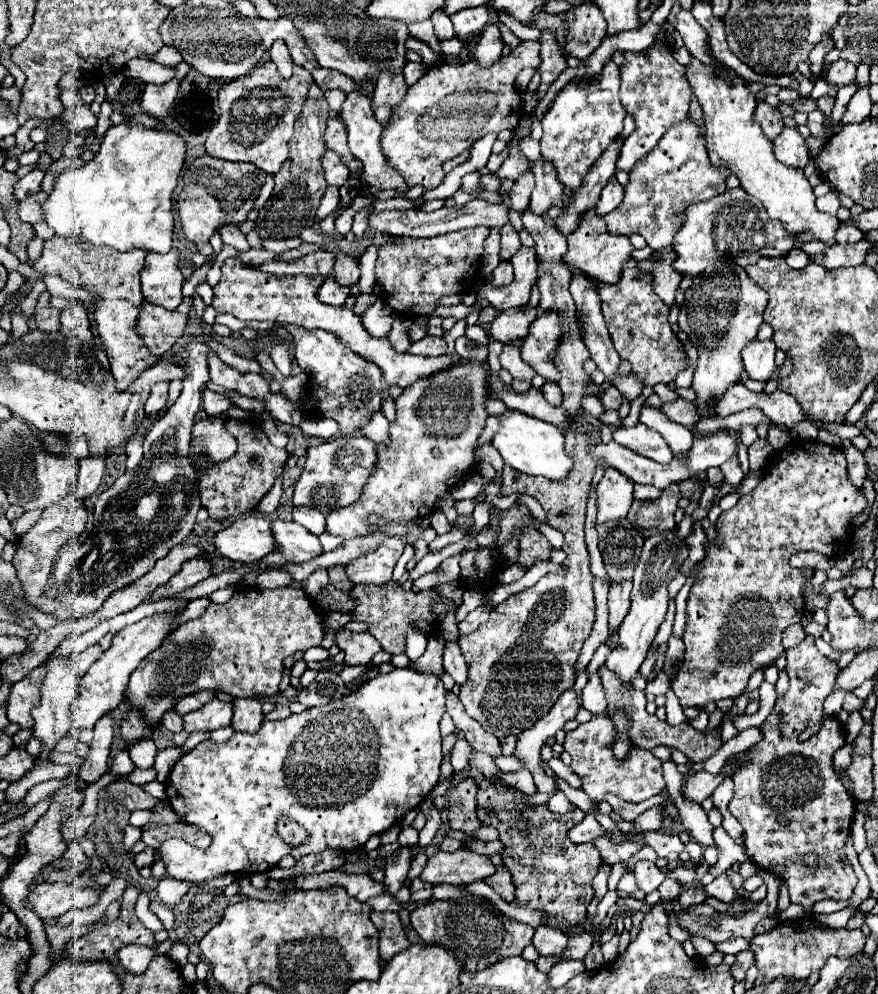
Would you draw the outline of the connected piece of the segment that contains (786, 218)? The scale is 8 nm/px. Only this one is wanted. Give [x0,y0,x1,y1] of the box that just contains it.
[687,58,839,244]

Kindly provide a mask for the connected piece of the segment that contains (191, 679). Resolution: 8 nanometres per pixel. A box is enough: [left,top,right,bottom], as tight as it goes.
[121,588,323,742]

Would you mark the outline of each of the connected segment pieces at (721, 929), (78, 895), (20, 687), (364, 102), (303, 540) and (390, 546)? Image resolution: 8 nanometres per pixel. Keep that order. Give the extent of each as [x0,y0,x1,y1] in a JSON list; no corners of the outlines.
[[673,900,767,944],[29,882,99,918],[7,664,47,728],[341,94,409,194],[259,520,321,565],[345,536,405,584]]

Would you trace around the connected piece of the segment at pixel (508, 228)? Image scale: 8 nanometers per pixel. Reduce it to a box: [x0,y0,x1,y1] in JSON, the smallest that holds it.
[501,224,519,260]

